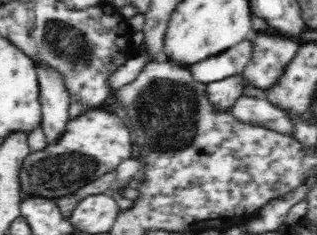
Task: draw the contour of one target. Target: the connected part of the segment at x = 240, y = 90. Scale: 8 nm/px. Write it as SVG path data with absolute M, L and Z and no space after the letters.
M234 75L224 80L208 82L206 84L206 95L210 103L216 107L216 111L228 111L236 102L238 96L244 94L244 88L248 82L241 75Z

